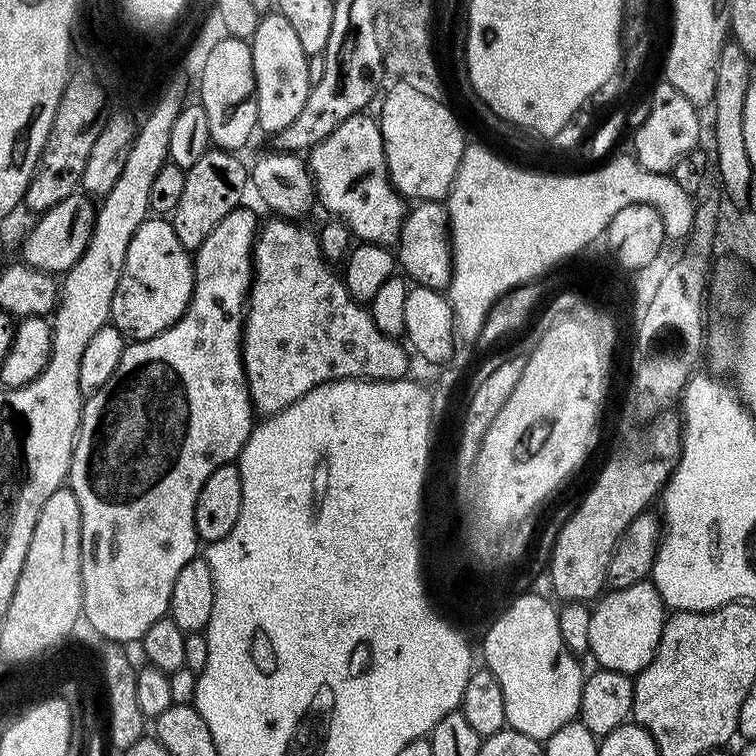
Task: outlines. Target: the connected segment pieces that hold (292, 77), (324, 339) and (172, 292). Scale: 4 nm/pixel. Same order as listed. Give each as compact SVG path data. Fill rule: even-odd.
M264 14L260 17L258 30L254 30L251 41L252 61L254 62L254 78L256 79L256 101L258 102L259 131L271 134L278 130L286 130L302 106L306 106L306 98L312 89L313 80L308 73L308 55L298 43L290 22L279 14Z
M272 218L269 224L265 223L261 227L256 238L256 250L252 254L252 291L248 294L246 305L242 351L244 354L244 373L248 383L248 393L252 399L252 407L264 418L277 416L282 410L286 410L286 406L290 406L306 394L310 394L310 390L328 384L332 380L403 380L409 375L409 349L397 337L388 336L378 330L369 309L361 301L352 297L347 285L344 284L343 275L337 269L335 272L332 269L335 267L324 257L324 252L320 249L319 235L315 231L311 232L310 229L303 228L300 224L303 223L292 218Z
M149 218L138 226L126 250L126 262L112 299L111 327L124 333L129 341L149 340L174 326L188 309L192 297L194 260L189 249L178 242L168 218Z

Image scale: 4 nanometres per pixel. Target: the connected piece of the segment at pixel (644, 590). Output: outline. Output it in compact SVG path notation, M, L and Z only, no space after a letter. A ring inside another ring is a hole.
M651 582L609 591L592 608L588 652L597 660L595 663L599 667L629 674L641 672L658 650L658 642L662 638L665 619L664 600Z

